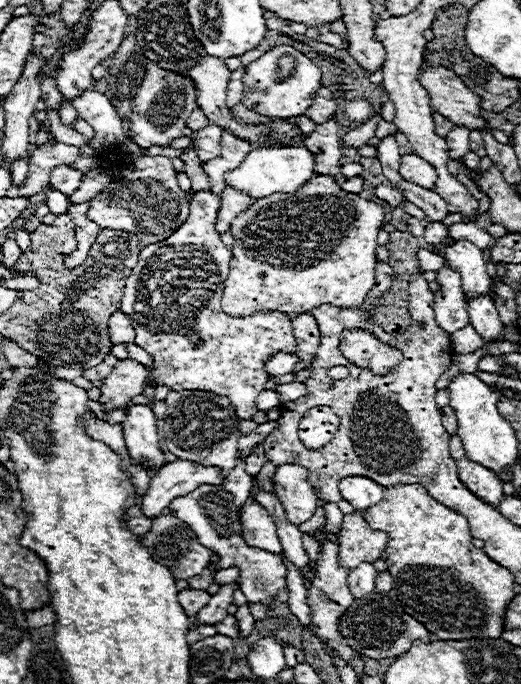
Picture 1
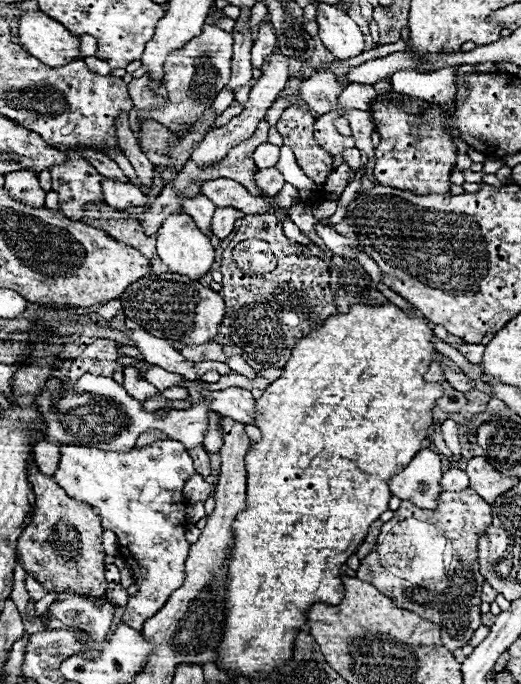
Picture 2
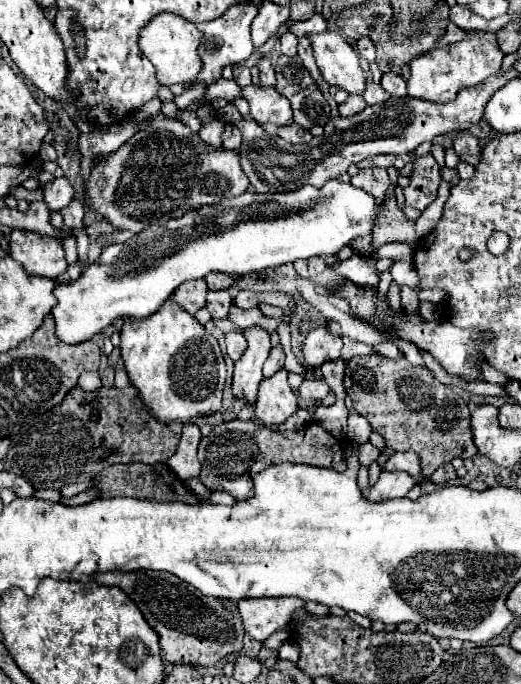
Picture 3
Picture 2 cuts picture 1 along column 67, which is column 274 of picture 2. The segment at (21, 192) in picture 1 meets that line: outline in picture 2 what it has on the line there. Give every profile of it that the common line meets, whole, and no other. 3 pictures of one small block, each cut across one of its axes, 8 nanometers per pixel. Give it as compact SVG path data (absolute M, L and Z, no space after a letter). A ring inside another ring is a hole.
M264 142L254 150L252 158L254 158L254 164L256 164L258 170L270 168L270 166L274 166L278 162L278 146L274 146L270 142Z

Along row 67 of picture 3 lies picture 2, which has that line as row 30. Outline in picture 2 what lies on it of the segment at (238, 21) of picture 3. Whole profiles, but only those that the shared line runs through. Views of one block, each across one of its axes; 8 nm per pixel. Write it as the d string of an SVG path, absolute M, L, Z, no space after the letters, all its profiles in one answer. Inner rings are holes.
M204 24L202 34L192 38L184 48L178 52L172 52L170 60L166 60L166 76L164 86L168 90L168 98L160 98L148 88L148 78L134 78L128 84L128 92L134 100L134 108L138 110L140 118L152 118L164 124L166 128L178 132L180 122L192 124L198 120L198 116L210 108L214 102L214 96L226 86L226 80L230 78L230 62L232 62L232 44L234 44L234 32L226 32L214 24Z

